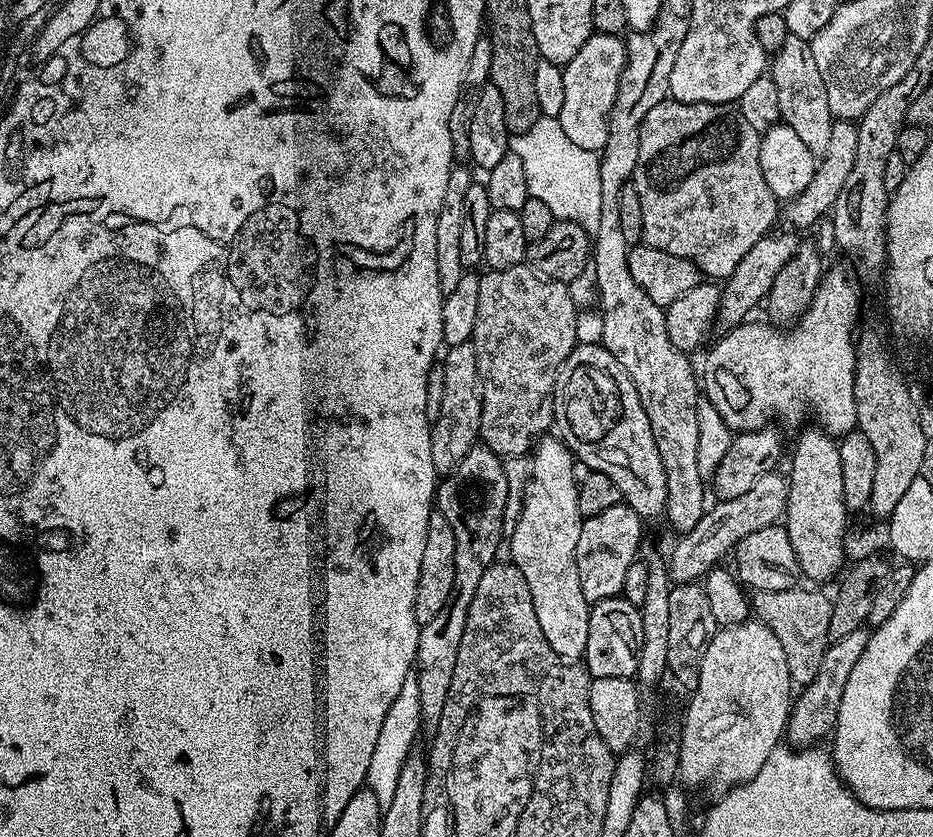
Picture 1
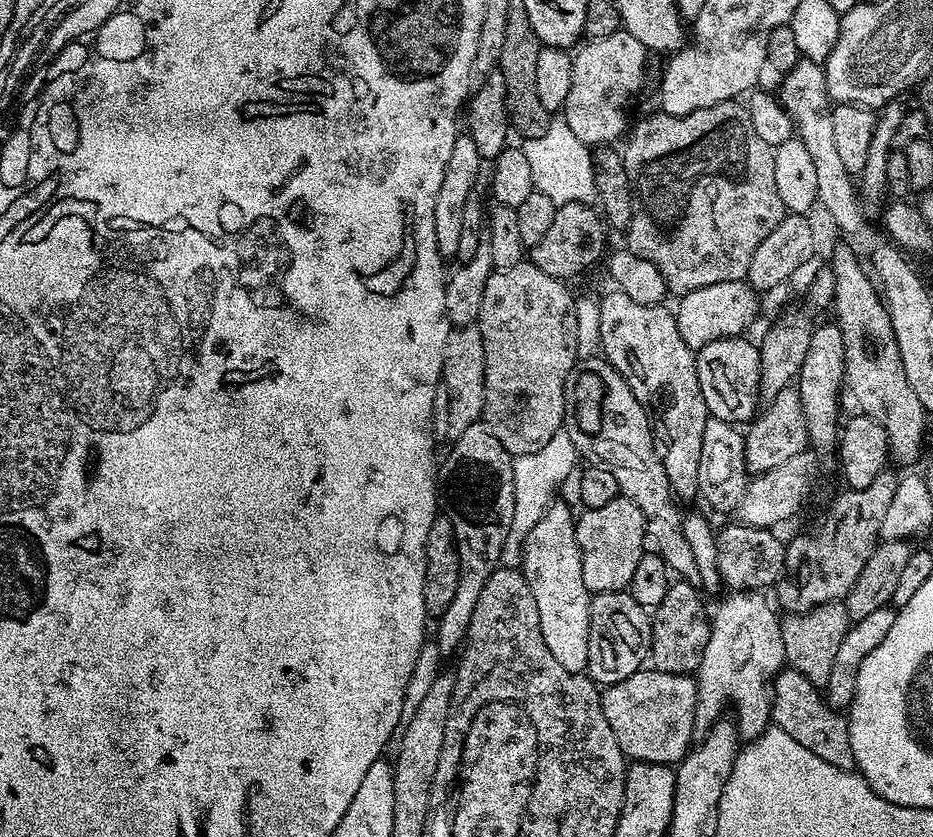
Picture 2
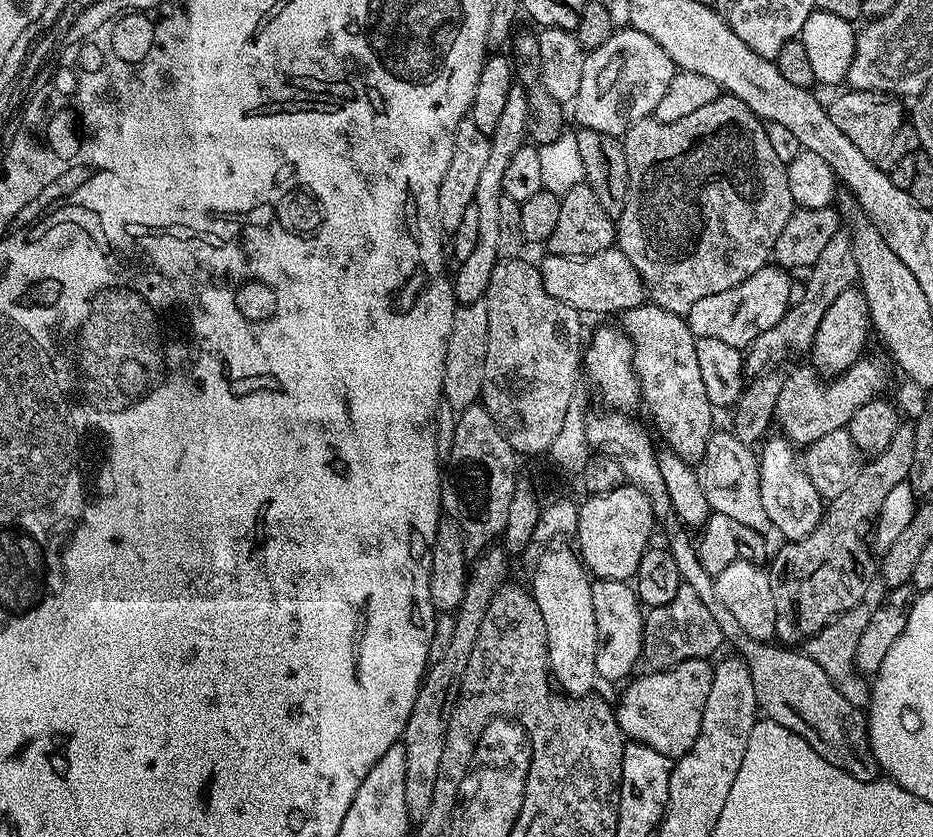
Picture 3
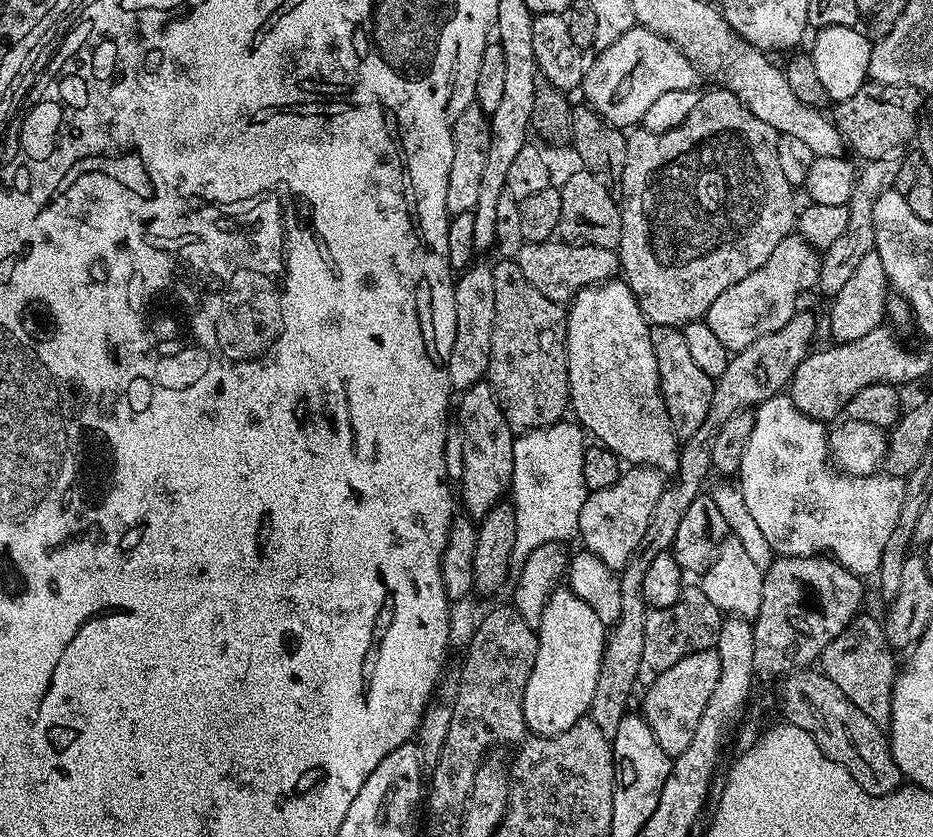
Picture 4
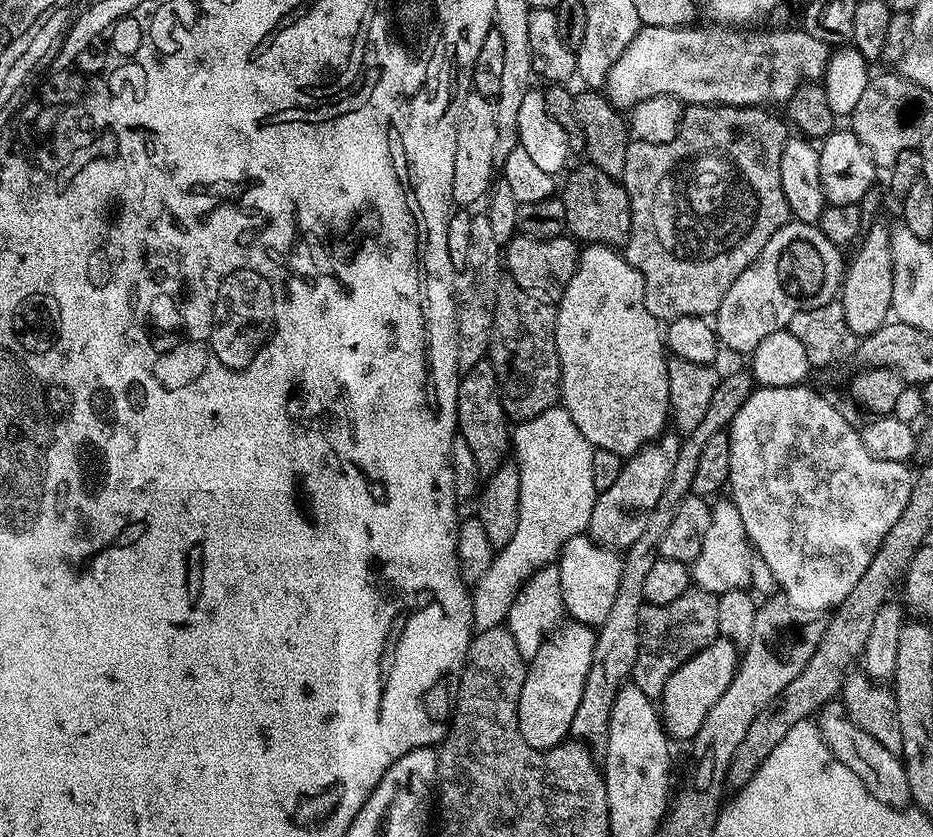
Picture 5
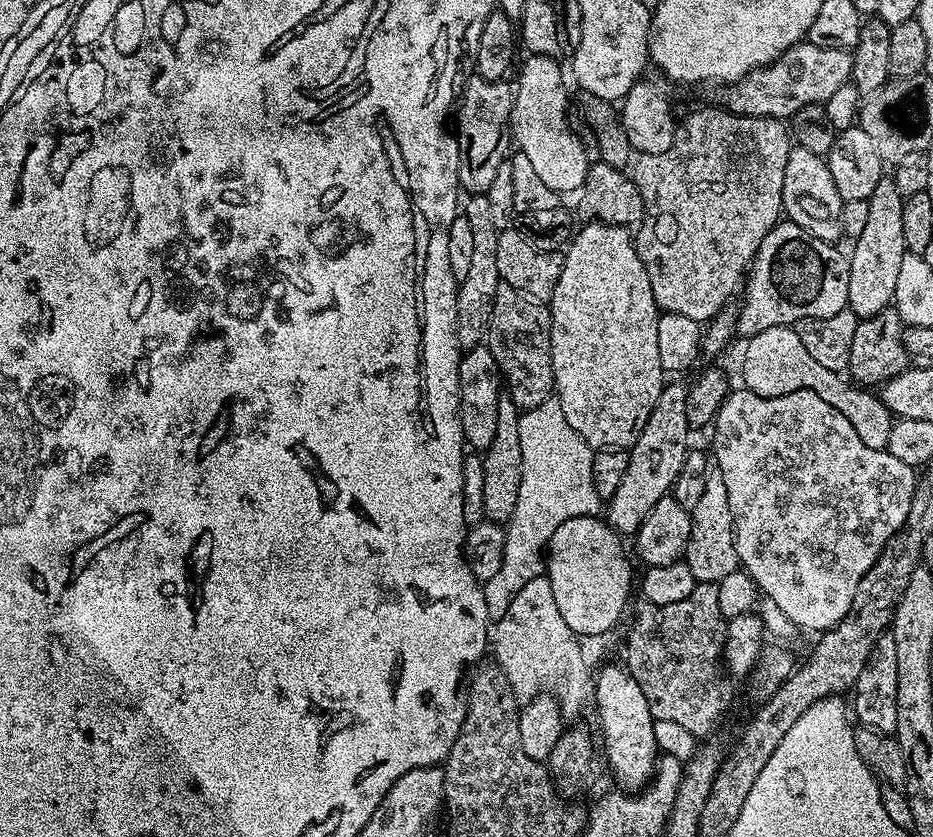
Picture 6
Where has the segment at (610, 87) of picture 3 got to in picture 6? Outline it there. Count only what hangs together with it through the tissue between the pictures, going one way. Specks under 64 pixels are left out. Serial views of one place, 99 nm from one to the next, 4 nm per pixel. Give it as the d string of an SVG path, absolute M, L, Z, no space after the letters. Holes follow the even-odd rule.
M807 42L783 52L772 64L727 85L727 111L740 116L772 116L775 120L791 118L803 107L825 104L830 94L837 93L852 80L853 53L846 48L823 48Z

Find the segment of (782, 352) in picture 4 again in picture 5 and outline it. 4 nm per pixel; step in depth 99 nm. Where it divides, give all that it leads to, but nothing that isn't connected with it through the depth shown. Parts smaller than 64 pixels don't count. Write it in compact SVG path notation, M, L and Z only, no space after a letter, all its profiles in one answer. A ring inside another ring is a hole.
M736 372L733 376L725 375L716 388L714 398L711 399L706 417L697 429L685 435L681 441L678 459L674 462L666 490L658 500L655 513L650 514L646 530L642 537L625 549L621 564L623 566L622 578L619 579L618 594L615 595L610 613L597 629L595 654L592 658L590 674L587 675L586 686L582 692L582 702L575 710L571 722L569 735L576 740L585 740L589 745L601 747L606 741L609 730L609 712L612 709L613 698L620 685L631 675L634 662L637 660L638 646L640 645L640 616L644 605L645 584L648 571L659 557L659 545L662 534L666 532L670 522L673 521L672 512L683 503L691 493L694 474L697 473L698 461L706 443L714 434L725 431L732 421L736 411L746 402L746 398L754 391L754 380L751 375Z

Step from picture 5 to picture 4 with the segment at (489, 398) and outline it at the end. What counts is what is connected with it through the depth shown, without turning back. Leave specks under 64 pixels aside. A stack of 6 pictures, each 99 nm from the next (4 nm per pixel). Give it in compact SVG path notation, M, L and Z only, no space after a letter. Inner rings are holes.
M487 379L478 381L474 386L463 389L459 393L460 405L455 405L454 420L460 423L460 488L458 484L458 500L464 503L463 511L469 517L479 518L487 514L494 505L505 499L512 486L514 470L514 429L506 422L502 414L502 406L498 406L498 398L488 384Z

